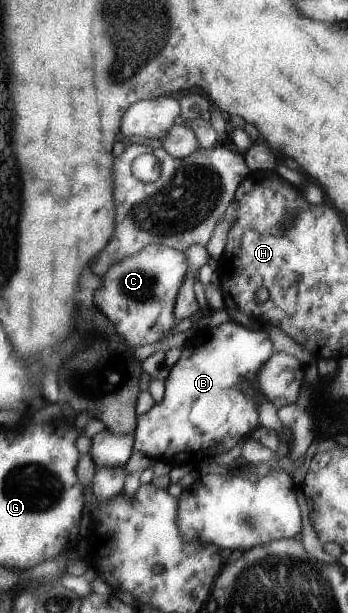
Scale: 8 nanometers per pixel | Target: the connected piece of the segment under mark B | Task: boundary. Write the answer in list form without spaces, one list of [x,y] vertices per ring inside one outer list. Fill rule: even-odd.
[[[229,320],[220,326],[209,327],[203,324],[182,347],[180,359],[171,366],[169,375],[165,378],[165,393],[161,402],[145,414],[138,415],[138,428],[134,432],[133,448],[143,452],[153,462],[164,461],[175,466],[198,466],[202,460],[211,459],[216,454],[228,452],[246,436],[250,436],[259,425],[257,404],[239,385],[250,380],[256,386],[256,376],[275,349],[267,338],[265,331],[255,331]]]

